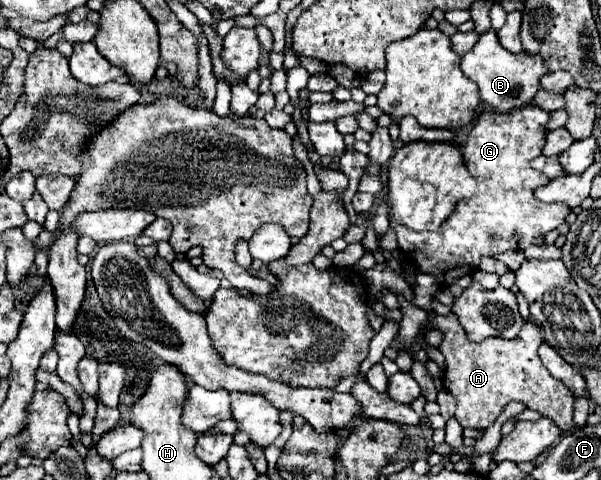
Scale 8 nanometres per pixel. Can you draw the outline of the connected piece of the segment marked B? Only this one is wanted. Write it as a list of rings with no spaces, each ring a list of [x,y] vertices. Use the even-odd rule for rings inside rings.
[[[488,30],[480,36],[478,44],[462,58],[460,68],[470,80],[474,80],[478,84],[482,102],[492,106],[498,112],[510,112],[512,108],[528,106],[532,102],[532,98],[536,96],[536,92],[540,90],[542,76],[550,74],[540,56],[528,54],[528,52],[512,54],[512,52],[504,50],[500,46],[494,30]]]

